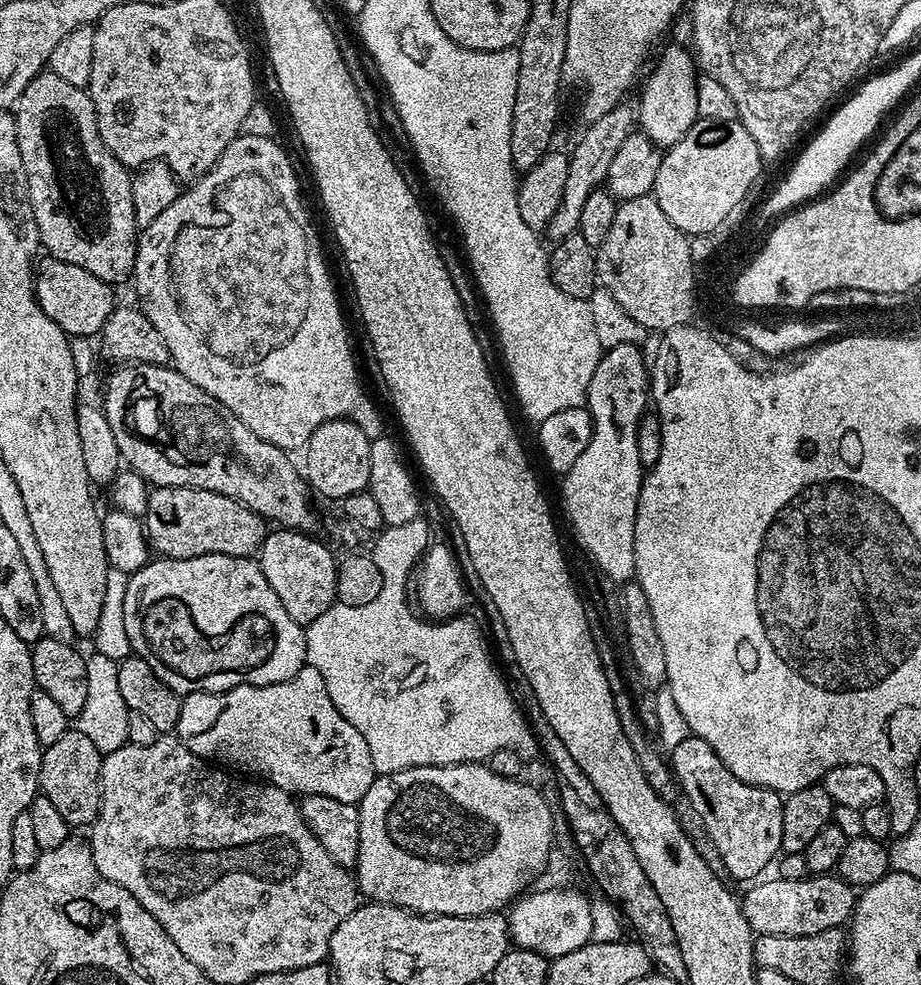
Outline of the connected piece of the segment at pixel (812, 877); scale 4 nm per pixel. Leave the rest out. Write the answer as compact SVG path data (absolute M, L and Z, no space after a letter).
M809 874L802 880L763 880L756 882L761 884L753 883L753 888L742 896L746 922L753 933L761 936L822 934L822 930L847 925L856 909L857 889L836 874Z

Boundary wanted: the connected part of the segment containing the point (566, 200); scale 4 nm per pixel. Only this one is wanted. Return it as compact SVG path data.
M622 102L614 110L602 114L602 118L591 121L587 125L588 129L580 136L580 141L573 148L570 148L568 158L568 170L566 172L566 190L562 194L562 202L550 218L546 229L546 236L552 242L564 240L573 235L579 229L582 209L586 207L586 198L594 194L594 190L601 187L608 179L610 162L614 162L614 154L622 150L622 142L630 138L634 131L634 112L627 108L627 103Z

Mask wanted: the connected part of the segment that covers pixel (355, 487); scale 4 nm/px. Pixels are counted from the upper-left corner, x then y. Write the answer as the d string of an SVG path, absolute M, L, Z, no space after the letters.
M333 418L318 426L318 430L309 438L306 445L308 452L308 472L306 468L306 479L313 493L321 492L328 500L343 500L352 494L367 489L370 482L370 446L372 440L362 429L359 428L357 421L352 418Z

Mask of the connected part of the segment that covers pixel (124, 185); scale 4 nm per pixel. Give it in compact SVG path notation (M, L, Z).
M45 70L29 82L14 102L16 141L26 170L30 206L38 226L43 251L51 259L82 266L82 270L102 278L102 282L119 286L136 270L138 229L132 193L133 173L110 154L98 134L94 102L85 89L70 86L51 70Z

